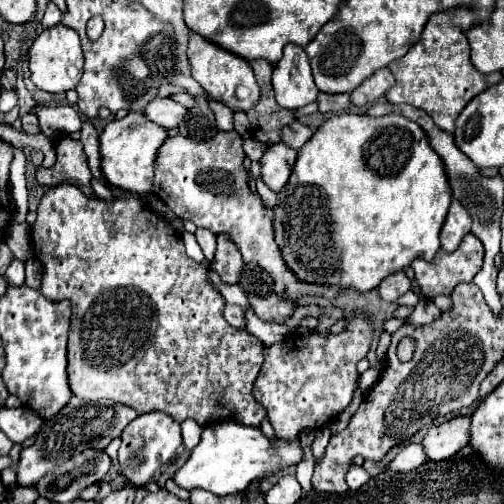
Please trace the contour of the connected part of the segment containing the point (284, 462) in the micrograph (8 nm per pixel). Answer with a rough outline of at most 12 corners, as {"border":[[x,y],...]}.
{"border":[[219,420],[175,482],[215,496],[299,464],[299,440]]}

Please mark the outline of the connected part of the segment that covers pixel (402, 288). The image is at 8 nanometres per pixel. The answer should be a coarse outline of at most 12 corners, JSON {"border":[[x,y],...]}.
{"border":[[395,272],[379,284],[385,302],[397,302],[411,282]]}

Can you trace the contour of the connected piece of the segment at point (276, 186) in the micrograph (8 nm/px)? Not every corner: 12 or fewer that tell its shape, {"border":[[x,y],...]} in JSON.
{"border":[[281,142],[265,150],[261,180],[279,192],[291,176],[297,152]]}

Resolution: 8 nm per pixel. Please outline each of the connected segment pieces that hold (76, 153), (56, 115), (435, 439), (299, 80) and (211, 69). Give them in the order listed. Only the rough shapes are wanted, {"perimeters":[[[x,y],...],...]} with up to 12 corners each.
{"perimeters":[[[69,136],[55,142],[53,168],[37,168],[41,186],[63,182],[95,196],[87,156]],[[35,106],[39,130],[55,140],[73,134],[81,118],[73,106]],[[469,416],[433,426],[427,460],[445,460],[469,444]],[[287,44],[273,68],[275,100],[297,110],[317,100],[309,58]],[[189,34],[191,76],[247,112],[259,86],[247,60]]]}

